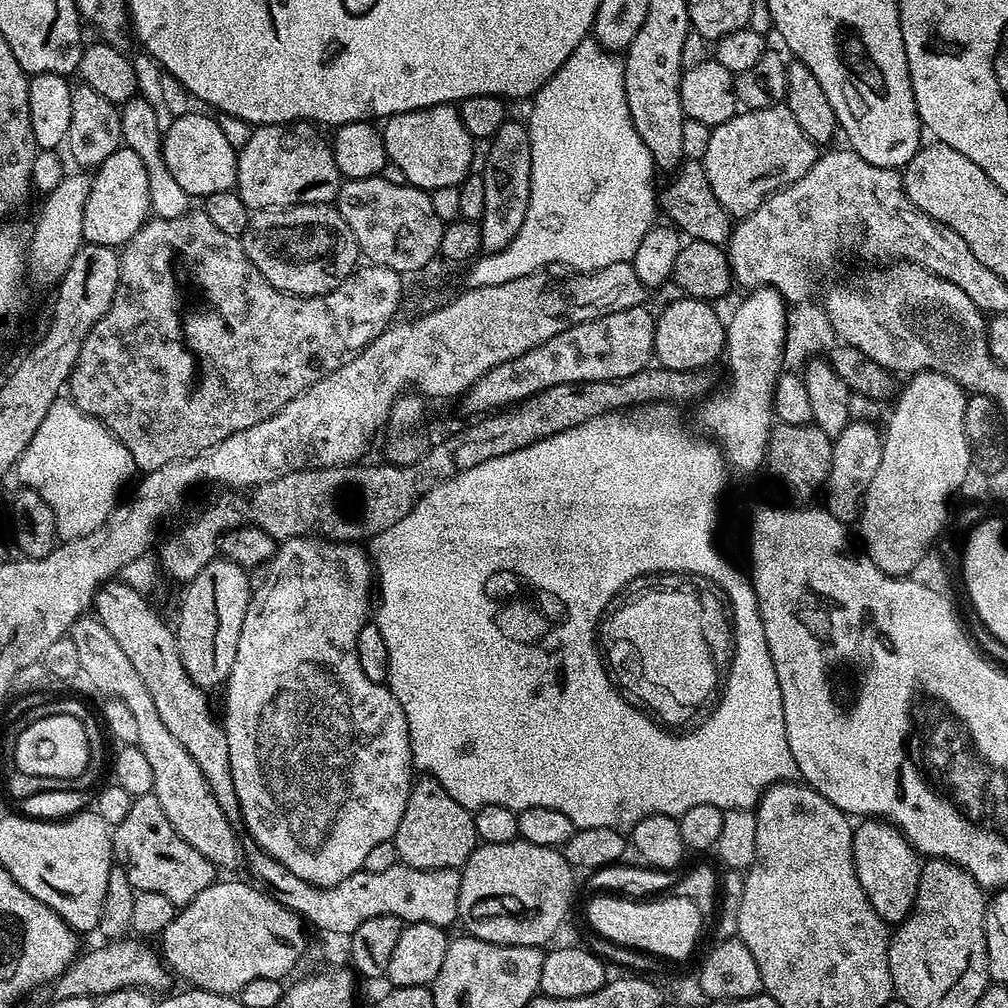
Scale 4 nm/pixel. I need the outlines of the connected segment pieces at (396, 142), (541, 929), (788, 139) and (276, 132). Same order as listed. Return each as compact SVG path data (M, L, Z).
M435 104L387 117L383 121L384 145L389 161L406 174L409 184L431 190L442 186L459 186L473 171L472 135L462 126L459 107Z
M519 838L497 844L481 843L470 854L460 872L458 920L467 935L491 944L531 944L544 946L555 934L568 912L572 900L574 869L566 862L563 851L550 846L534 846Z
M777 102L769 108L737 111L726 122L715 125L702 163L714 198L722 202L729 216L743 218L758 210L767 196L802 178L814 166L817 155L817 144L802 134L802 126L794 122L787 104Z
M308 122L253 127L250 142L236 153L235 191L249 210L287 208L289 204L332 204L342 183L332 145Z

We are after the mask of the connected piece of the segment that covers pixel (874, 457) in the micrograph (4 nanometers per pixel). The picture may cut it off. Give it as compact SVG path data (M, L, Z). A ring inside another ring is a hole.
M859 418L849 420L846 430L842 430L842 434L835 436L832 441L832 465L826 485L826 507L830 514L834 514L834 518L838 518L846 526L855 525L859 521L870 478L874 478L878 471L878 462L882 462L883 445L881 429L876 429L874 425Z

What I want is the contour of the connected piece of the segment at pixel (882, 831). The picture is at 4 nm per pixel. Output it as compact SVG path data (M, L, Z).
M864 818L855 825L852 834L852 857L858 882L862 882L866 898L870 898L870 906L878 910L885 924L901 924L916 897L922 863L911 839L903 836L895 823L879 818Z

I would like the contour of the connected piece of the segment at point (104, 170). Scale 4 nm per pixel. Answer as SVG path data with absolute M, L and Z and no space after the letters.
M121 146L117 152L110 154L106 162L102 162L98 171L92 176L90 198L86 198L86 214L82 214L82 234L90 244L101 244L116 248L127 244L128 239L141 228L150 216L149 179L142 159L134 151Z

